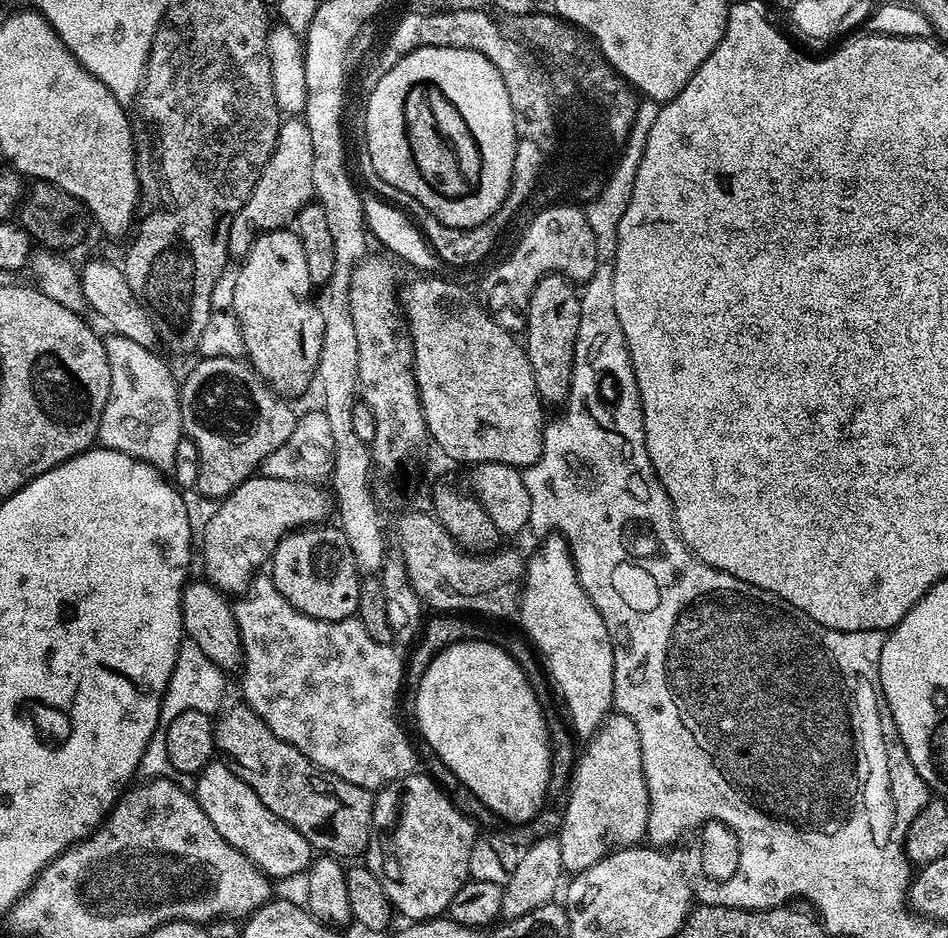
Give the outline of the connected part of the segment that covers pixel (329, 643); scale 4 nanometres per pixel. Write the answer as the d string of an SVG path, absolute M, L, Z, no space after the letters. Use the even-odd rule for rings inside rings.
M257 574L252 578L252 585L248 591L239 597L240 601L235 601L234 611L238 630L240 631L240 641L244 646L244 658L240 676L240 692L244 695L243 703L274 730L274 734L282 742L294 746L306 759L324 772L333 772L338 778L342 778L347 784L362 786L369 790L379 790L388 784L397 783L405 776L411 776L417 771L416 752L408 745L408 736L400 729L400 724L396 721L396 699L400 696L400 683L403 685L406 680L406 668L402 663L402 656L395 652L397 649L392 644L379 644L366 634L366 626L358 618L346 620L315 620L306 614L302 614L274 586L271 575Z

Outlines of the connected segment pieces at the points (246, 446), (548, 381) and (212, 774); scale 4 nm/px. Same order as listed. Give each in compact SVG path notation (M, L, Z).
M210 357L201 359L200 364L196 364L192 368L192 373L180 384L180 423L182 432L189 440L194 440L198 446L198 458L200 459L200 469L198 470L198 482L196 483L195 491L201 492L204 496L209 496L215 502L223 501L228 495L238 487L244 480L249 480L250 477L257 475L260 463L270 454L274 454L274 450L278 450L278 446L282 446L282 442L286 442L286 438L290 438L290 434L294 434L294 426L298 419L297 413L292 413L292 408L287 399L281 398L277 393L273 392L264 380L252 369L251 364L243 359L234 357Z
M559 274L543 276L528 295L526 319L522 329L522 343L528 354L530 370L534 370L534 386L541 401L567 401L572 385L572 367L579 329L580 292L577 285Z
M210 763L195 777L196 801L198 806L202 806L206 818L214 822L214 830L218 830L218 834L222 834L222 838L226 838L234 850L241 852L273 881L279 882L287 876L296 876L300 871L301 875L314 859L312 845L306 842L306 838L302 838L302 834L298 834L294 826L267 808L262 798L258 798L258 794L254 794L254 790L250 790L242 778L238 778L236 771L227 763L224 764Z

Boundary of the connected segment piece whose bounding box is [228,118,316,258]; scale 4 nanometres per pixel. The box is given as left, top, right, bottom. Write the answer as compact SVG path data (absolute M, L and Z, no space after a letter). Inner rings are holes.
M288 118L281 123L274 154L266 162L250 198L232 219L228 235L228 255L243 258L254 246L257 236L266 232L287 229L296 215L307 204L313 203L314 190L314 142L310 138L310 126L304 118Z

